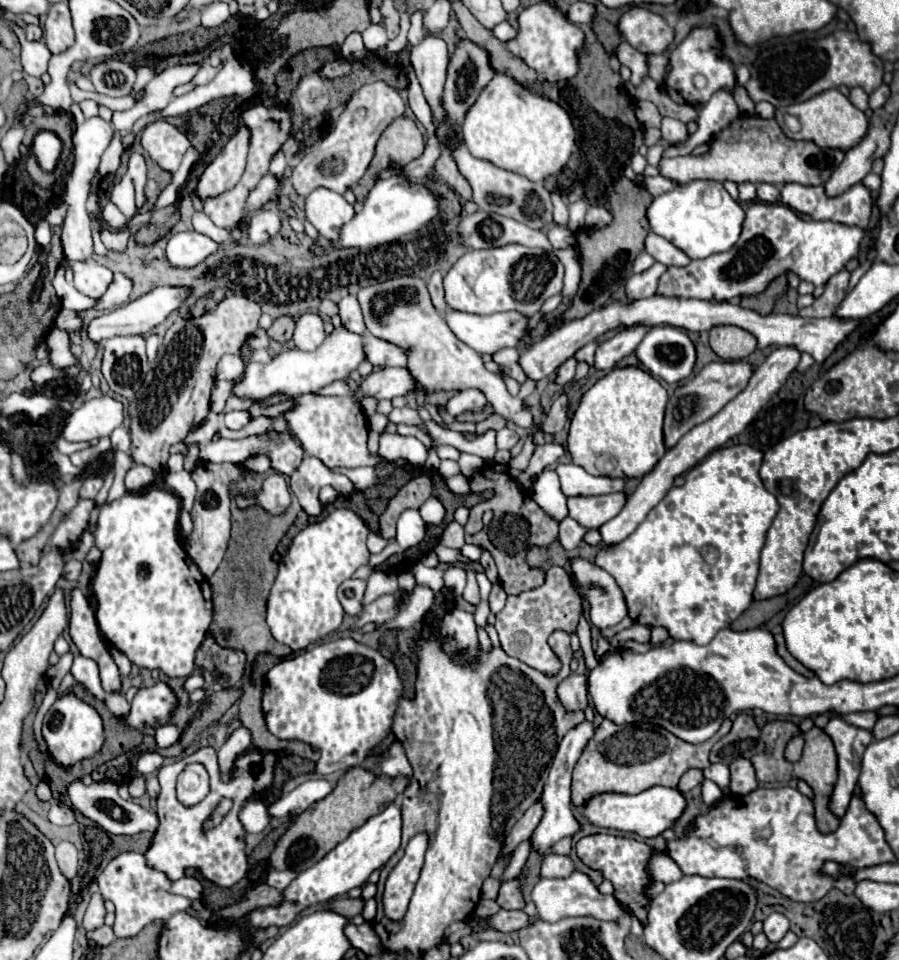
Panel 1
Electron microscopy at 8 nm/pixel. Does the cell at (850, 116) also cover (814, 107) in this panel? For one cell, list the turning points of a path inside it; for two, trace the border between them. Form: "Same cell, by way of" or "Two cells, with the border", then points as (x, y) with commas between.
Same cell, by way of (832, 111)

